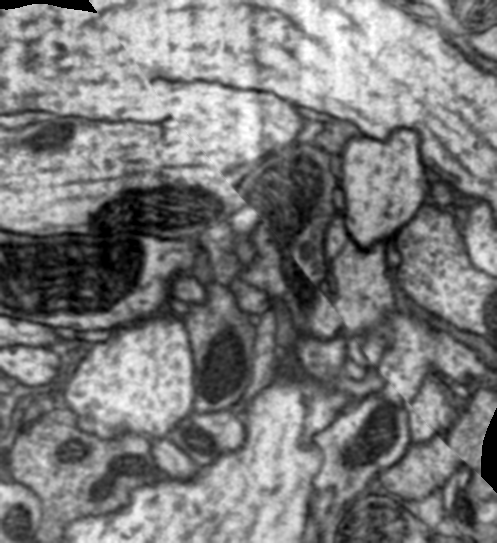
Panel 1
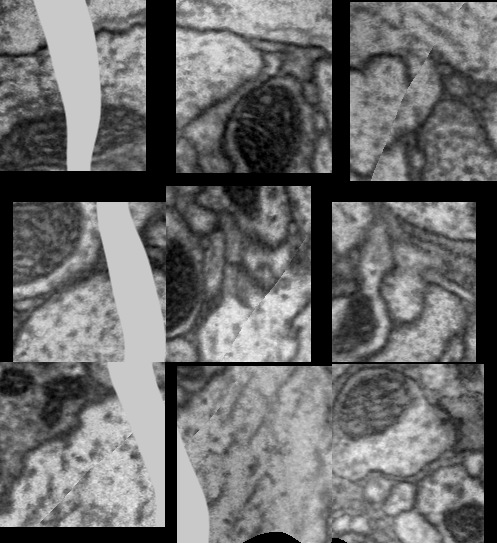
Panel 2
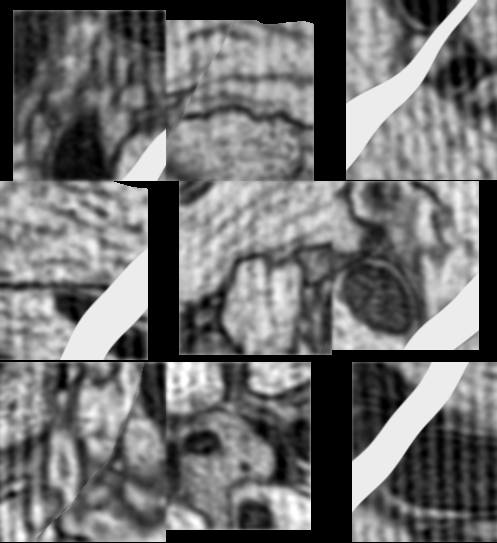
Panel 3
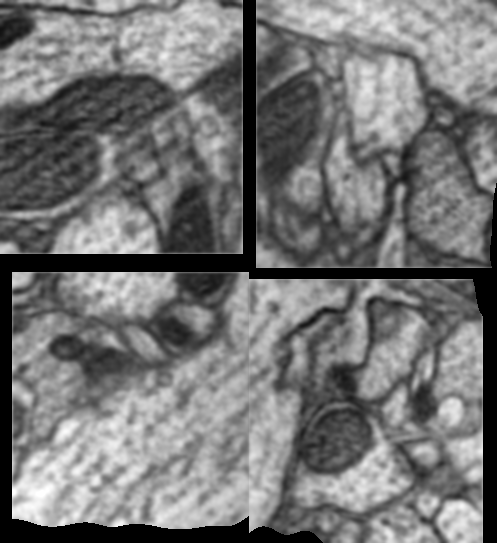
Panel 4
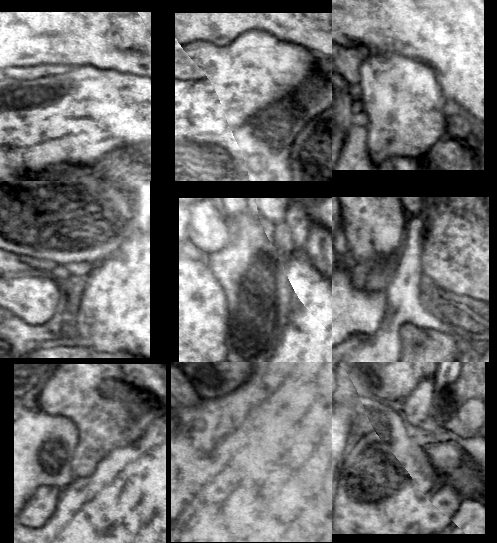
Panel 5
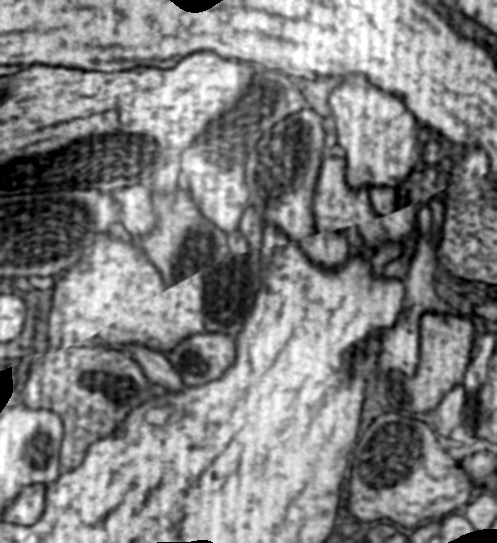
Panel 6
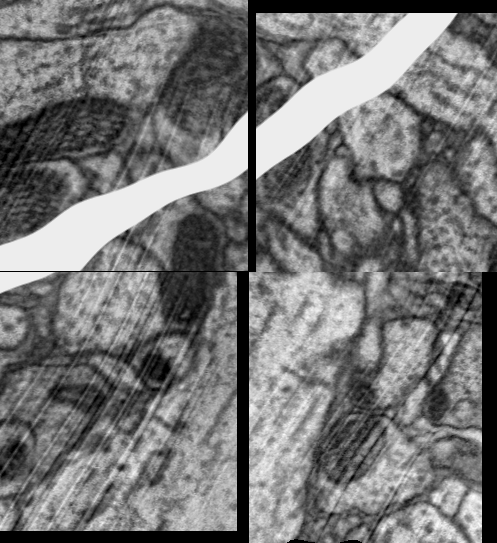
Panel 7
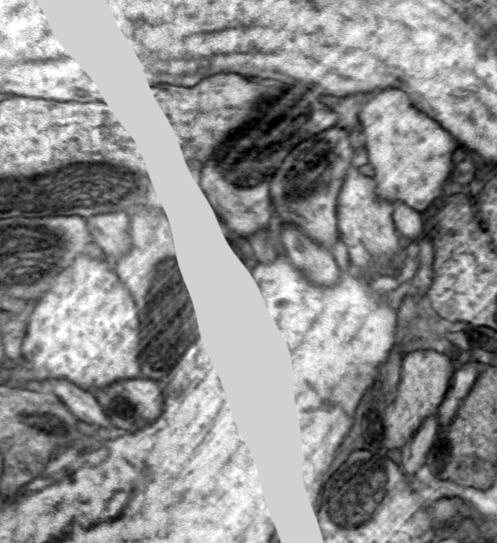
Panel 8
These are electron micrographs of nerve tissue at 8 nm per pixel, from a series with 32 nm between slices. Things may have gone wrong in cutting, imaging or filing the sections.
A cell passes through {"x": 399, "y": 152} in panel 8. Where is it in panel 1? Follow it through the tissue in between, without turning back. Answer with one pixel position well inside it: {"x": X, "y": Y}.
{"x": 384, "y": 182}

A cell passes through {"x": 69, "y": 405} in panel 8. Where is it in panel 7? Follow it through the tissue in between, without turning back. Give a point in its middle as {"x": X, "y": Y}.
{"x": 120, "y": 374}

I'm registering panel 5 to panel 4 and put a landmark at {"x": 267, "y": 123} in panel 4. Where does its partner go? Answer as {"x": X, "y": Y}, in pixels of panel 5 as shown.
{"x": 305, "y": 148}

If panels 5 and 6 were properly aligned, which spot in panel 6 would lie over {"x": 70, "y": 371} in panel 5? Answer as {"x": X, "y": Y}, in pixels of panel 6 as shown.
{"x": 49, "y": 368}

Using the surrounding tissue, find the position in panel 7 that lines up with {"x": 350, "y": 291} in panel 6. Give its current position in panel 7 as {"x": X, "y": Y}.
{"x": 309, "y": 300}

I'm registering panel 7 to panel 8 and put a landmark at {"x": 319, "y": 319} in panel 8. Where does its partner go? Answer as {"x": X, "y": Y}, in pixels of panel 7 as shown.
{"x": 280, "y": 301}

